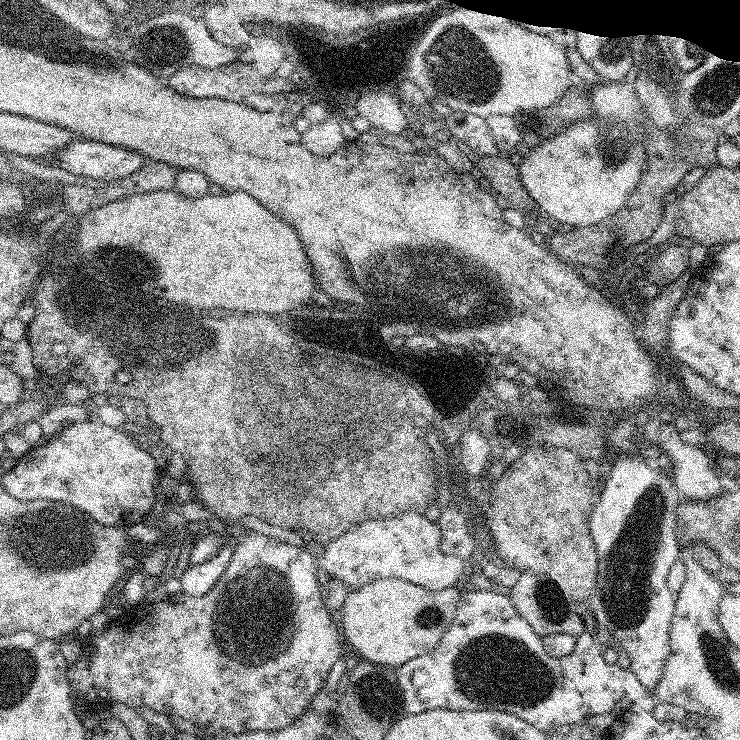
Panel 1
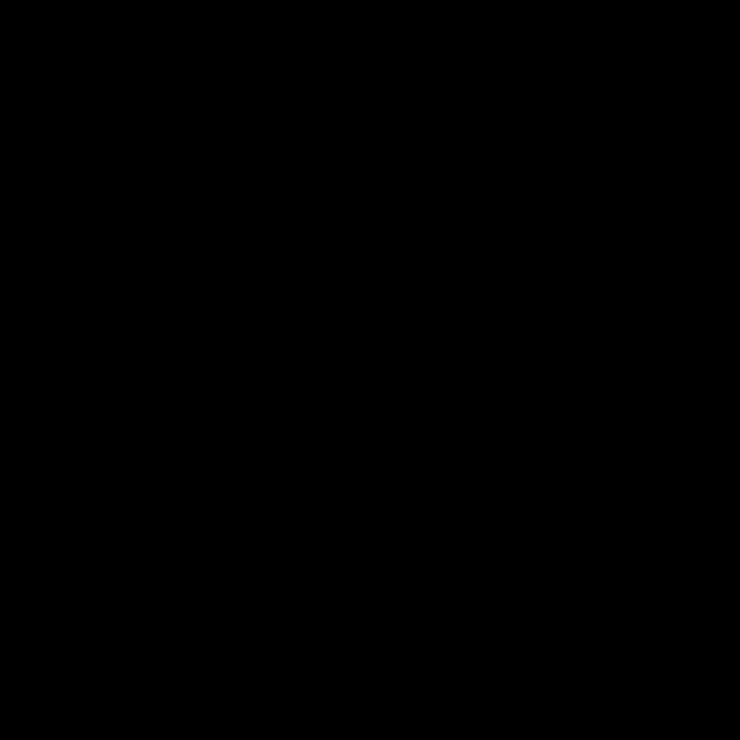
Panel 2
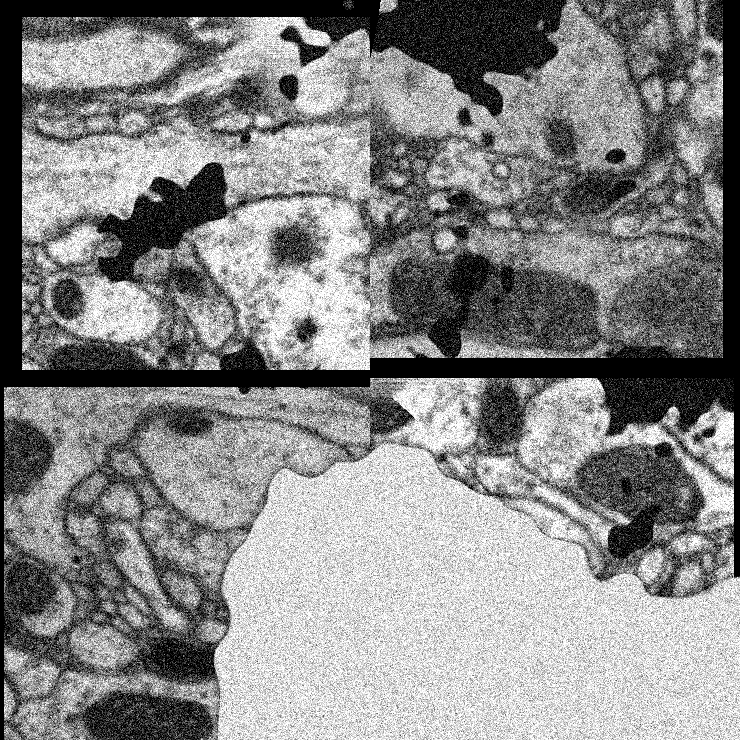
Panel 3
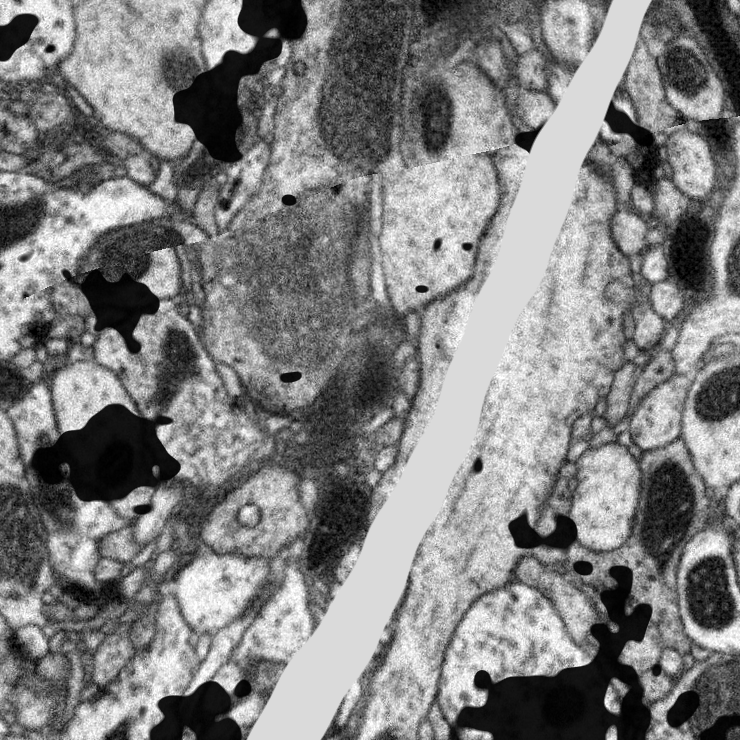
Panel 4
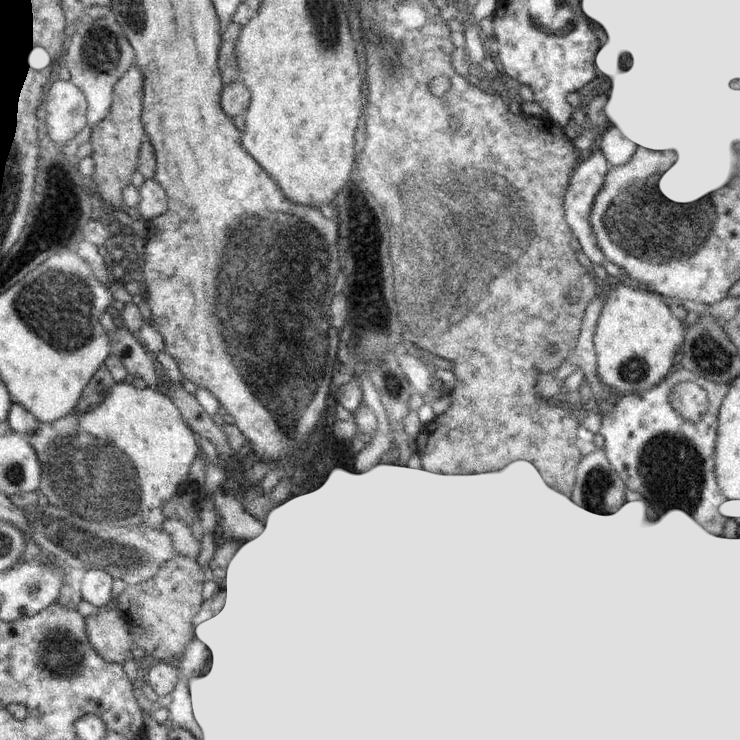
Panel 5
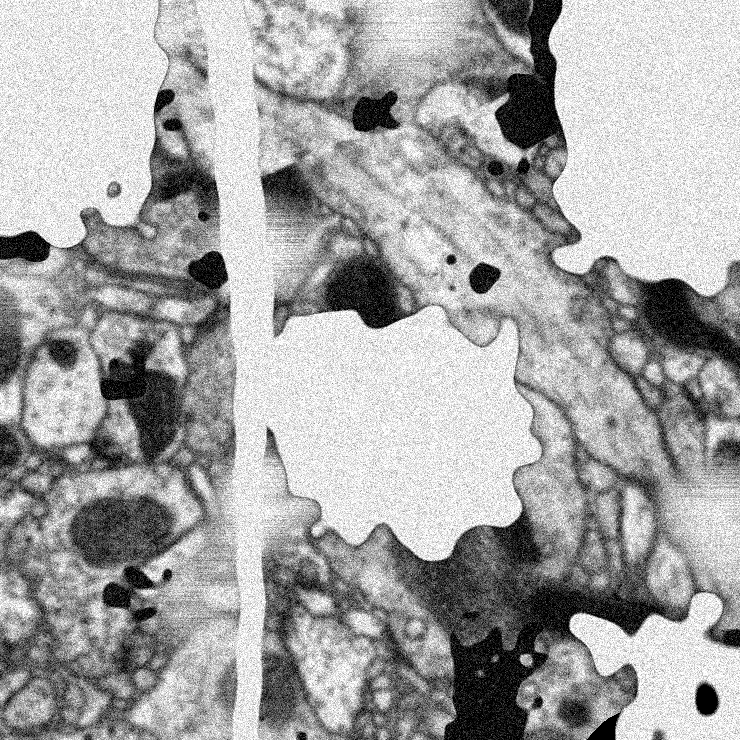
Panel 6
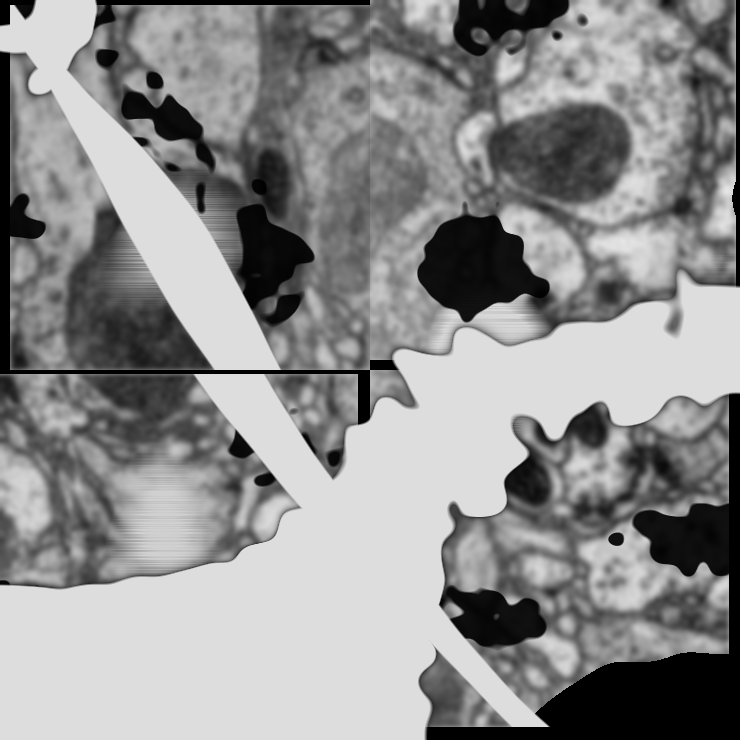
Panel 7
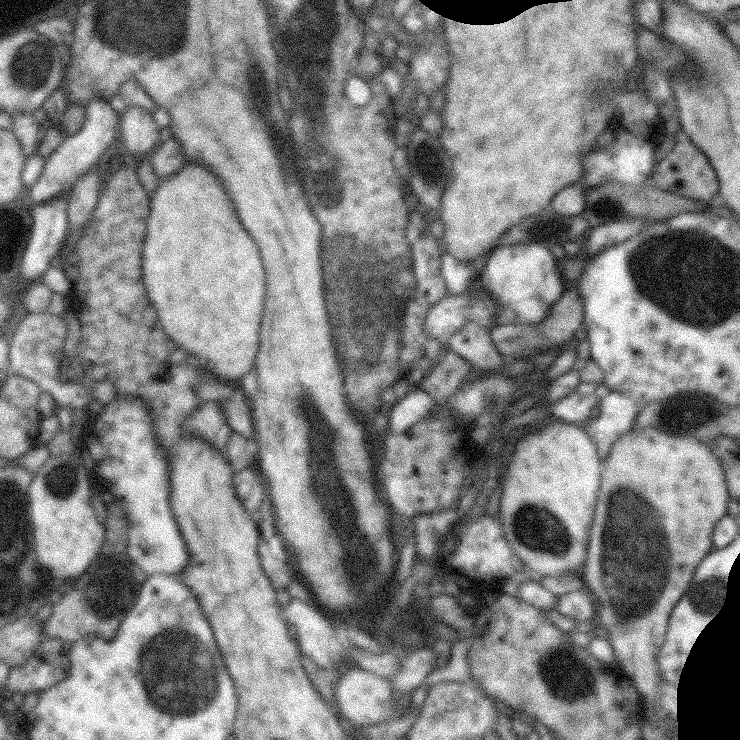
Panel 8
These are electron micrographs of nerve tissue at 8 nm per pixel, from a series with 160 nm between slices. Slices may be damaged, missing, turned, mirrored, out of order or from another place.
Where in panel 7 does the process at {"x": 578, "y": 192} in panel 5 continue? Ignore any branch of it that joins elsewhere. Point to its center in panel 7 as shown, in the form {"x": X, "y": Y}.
{"x": 473, "y": 138}

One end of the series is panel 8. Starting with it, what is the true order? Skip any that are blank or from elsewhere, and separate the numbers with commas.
8, 3, 4, 6, 1, 5, 7

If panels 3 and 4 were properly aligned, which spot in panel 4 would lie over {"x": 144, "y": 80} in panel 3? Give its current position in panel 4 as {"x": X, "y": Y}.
{"x": 337, "y": 456}

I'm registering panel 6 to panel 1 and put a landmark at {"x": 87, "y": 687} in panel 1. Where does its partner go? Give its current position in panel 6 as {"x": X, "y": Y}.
{"x": 85, "y": 715}

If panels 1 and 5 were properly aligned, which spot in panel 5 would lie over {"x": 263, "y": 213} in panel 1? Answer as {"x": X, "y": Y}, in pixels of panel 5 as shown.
{"x": 258, "y": 164}

